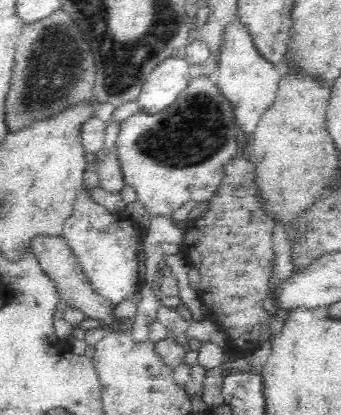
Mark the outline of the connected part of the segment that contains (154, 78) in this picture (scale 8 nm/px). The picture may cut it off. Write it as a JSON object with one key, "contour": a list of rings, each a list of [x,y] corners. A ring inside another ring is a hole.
{"contour":[[[173,54],[159,62],[149,73],[138,97],[141,111],[156,113],[171,106],[189,82],[189,64],[180,54]]]}

